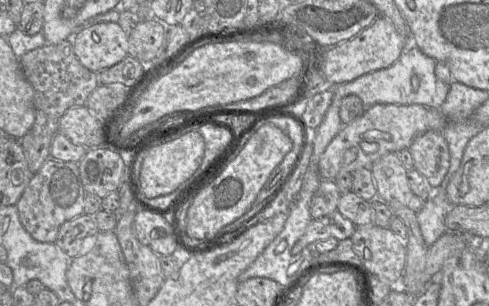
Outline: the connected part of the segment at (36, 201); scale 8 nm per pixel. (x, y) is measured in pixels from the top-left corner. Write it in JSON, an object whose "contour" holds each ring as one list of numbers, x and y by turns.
{"contour":[[49,157,40,170,34,173,16,203,19,219,35,240,55,243,60,227,84,213,85,195,78,163]]}

